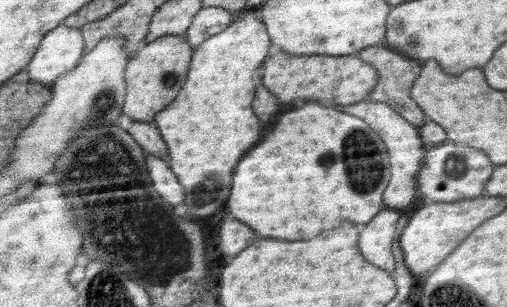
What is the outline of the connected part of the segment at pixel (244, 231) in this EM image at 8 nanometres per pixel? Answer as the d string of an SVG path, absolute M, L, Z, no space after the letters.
M225 217L219 233L219 249L225 255L237 255L257 239L257 233L234 217Z

